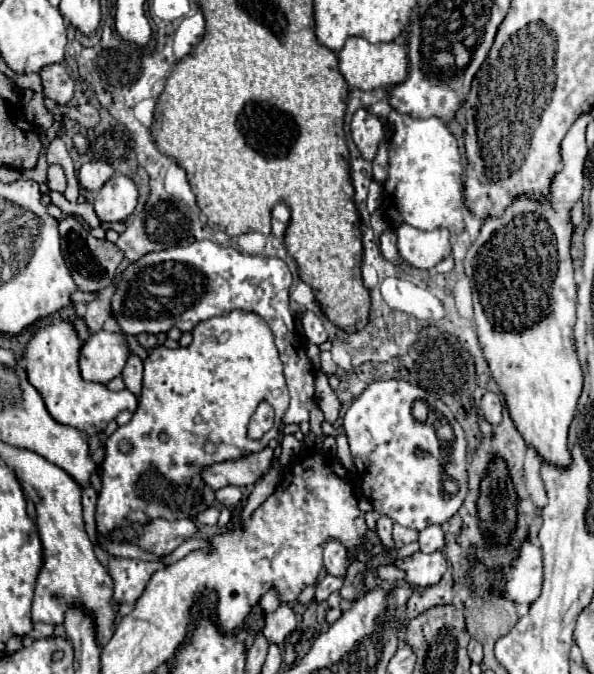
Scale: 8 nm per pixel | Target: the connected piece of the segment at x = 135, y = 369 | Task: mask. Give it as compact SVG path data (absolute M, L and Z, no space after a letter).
M132 353L122 371L122 379L126 383L126 389L132 391L134 395L140 395L140 391L142 391L142 373L144 373L144 363L138 355Z

